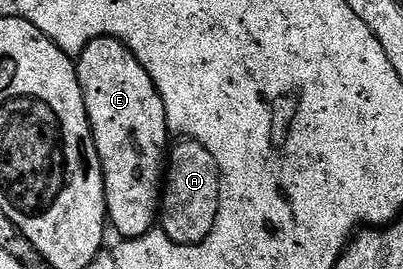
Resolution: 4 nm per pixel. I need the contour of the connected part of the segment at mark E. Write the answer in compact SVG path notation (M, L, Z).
M96 38L75 59L78 84L92 125L92 139L104 173L104 195L108 209L107 221L121 235L121 239L141 238L157 225L160 213L160 196L166 177L166 151L169 149L170 131L166 108L154 80L138 64L134 52L113 38Z

